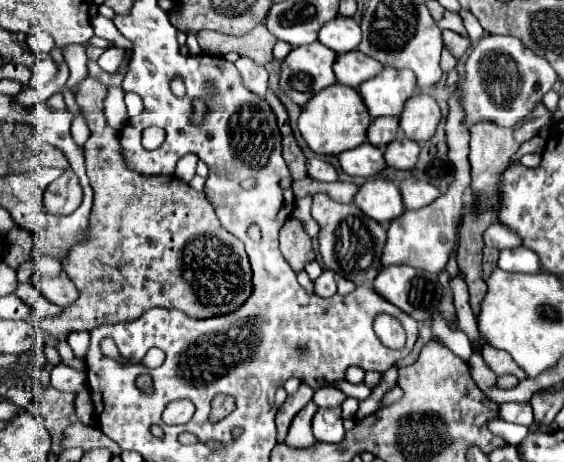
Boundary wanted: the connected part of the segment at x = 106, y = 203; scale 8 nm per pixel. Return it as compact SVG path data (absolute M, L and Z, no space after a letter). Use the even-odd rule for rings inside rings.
M88 77L76 95L76 103L80 105L90 129L90 139L84 145L84 159L86 175L94 189L94 207L88 223L88 245L78 245L62 261L64 271L76 285L80 297L76 305L72 305L72 309L64 309L60 317L48 317L38 323L42 337L66 341L66 335L72 331L92 331L102 323L132 321L152 307L178 309L194 319L232 313L232 309L238 309L240 303L248 299L248 293L252 293L252 269L244 245L238 237L222 229L214 207L206 201L204 193L194 191L188 183L174 175L152 177L126 167L120 133L112 129L104 117L106 93L106 85Z

